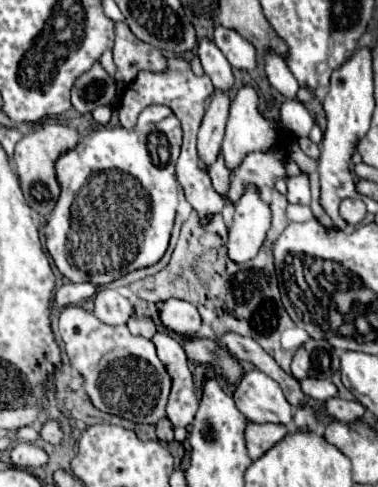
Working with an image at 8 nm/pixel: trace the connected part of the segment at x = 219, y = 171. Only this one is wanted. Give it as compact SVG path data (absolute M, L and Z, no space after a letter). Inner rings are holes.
M219 153L219 159L207 169L211 181L213 181L213 187L217 193L225 193L227 187L229 187L229 169L227 165L223 163L223 153Z

